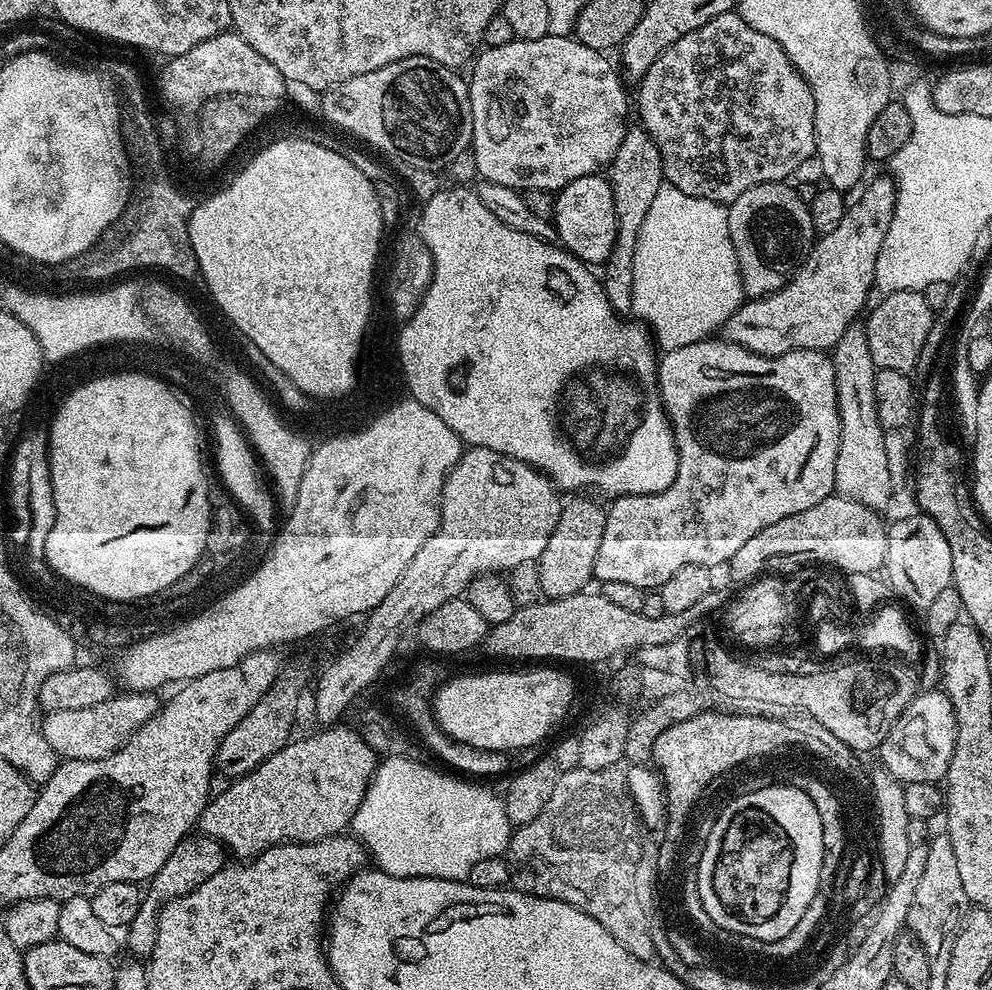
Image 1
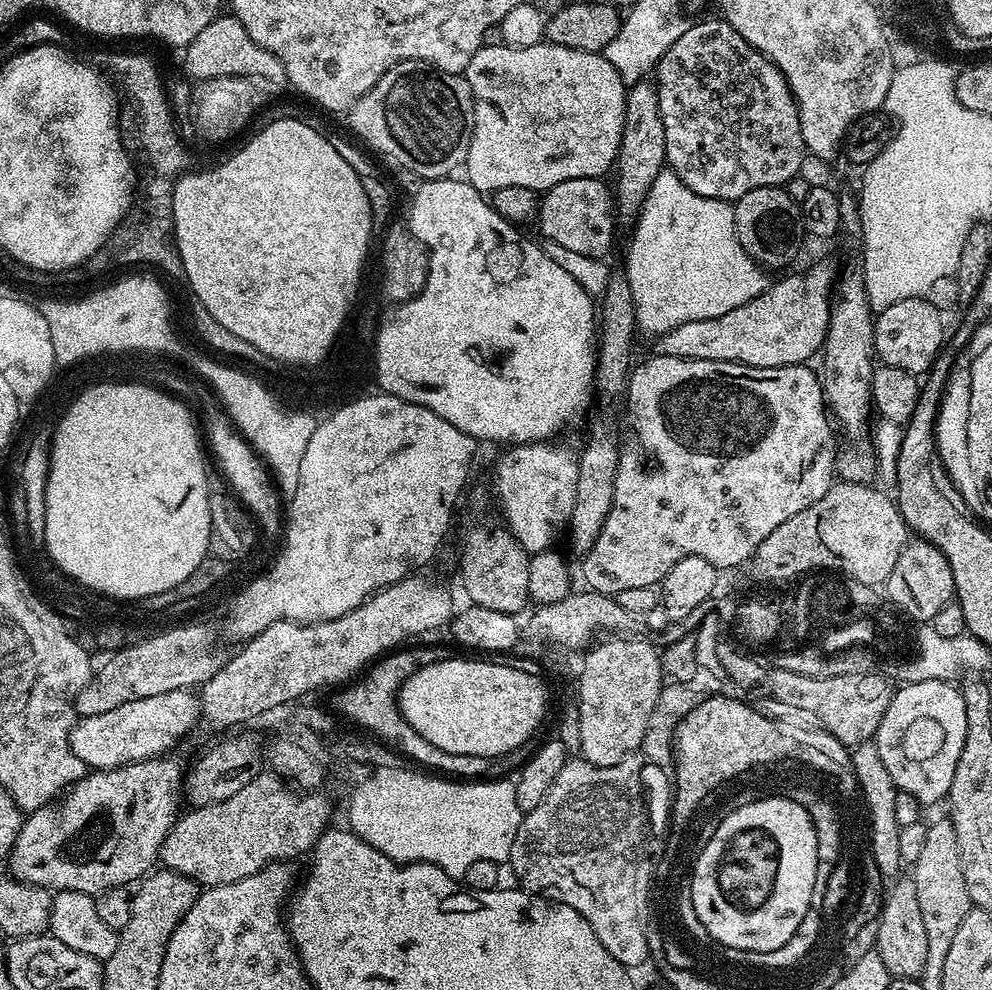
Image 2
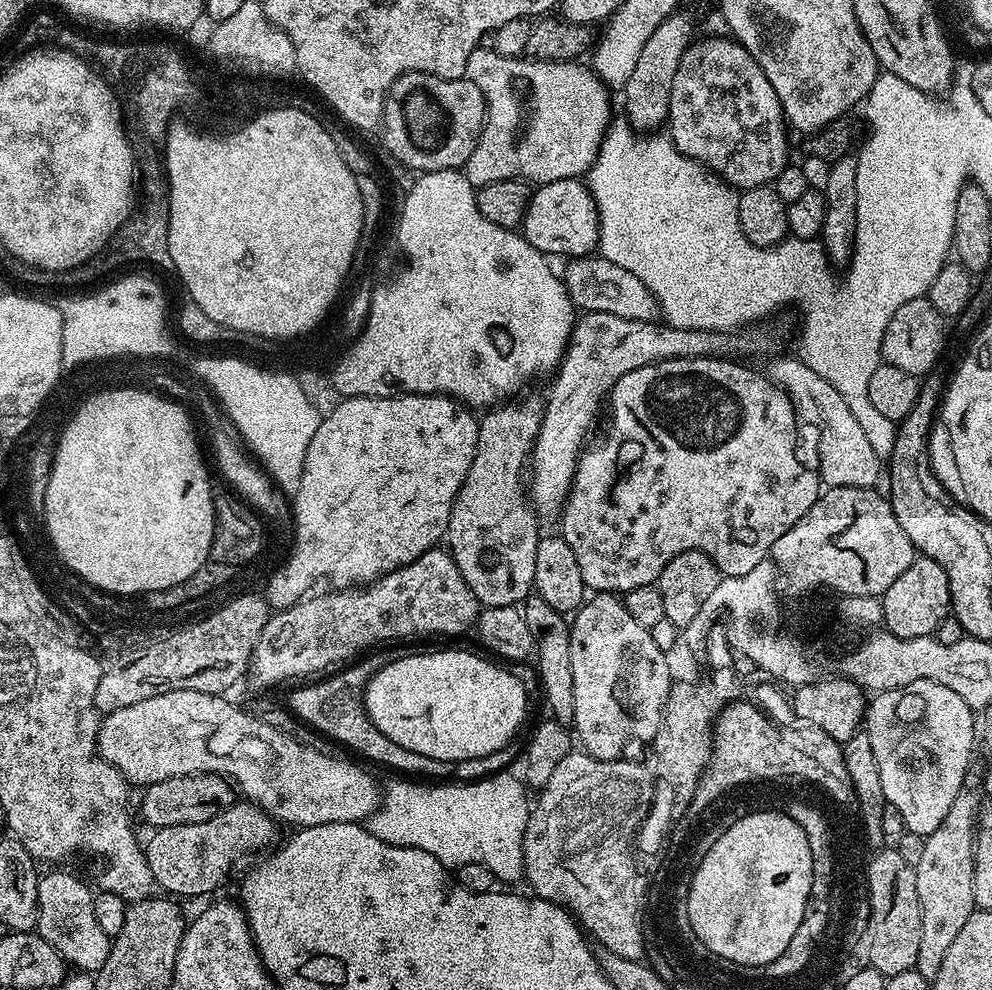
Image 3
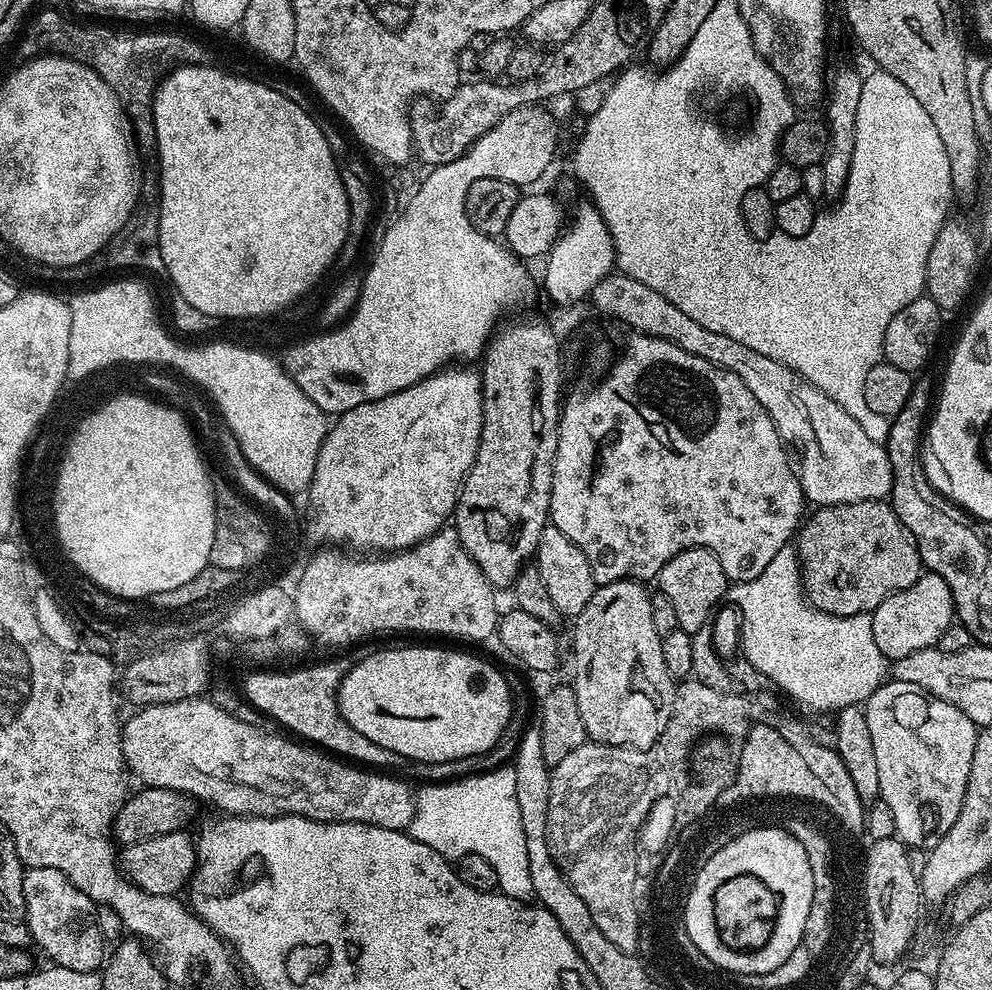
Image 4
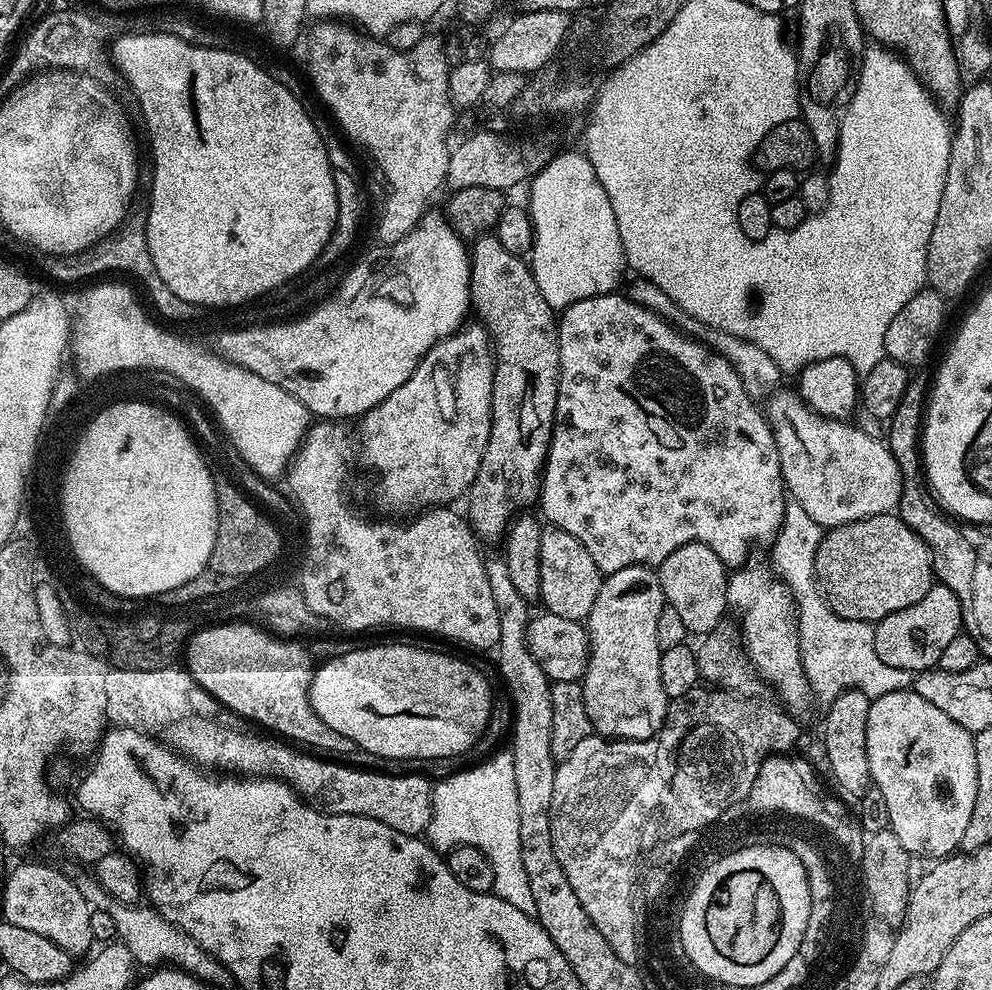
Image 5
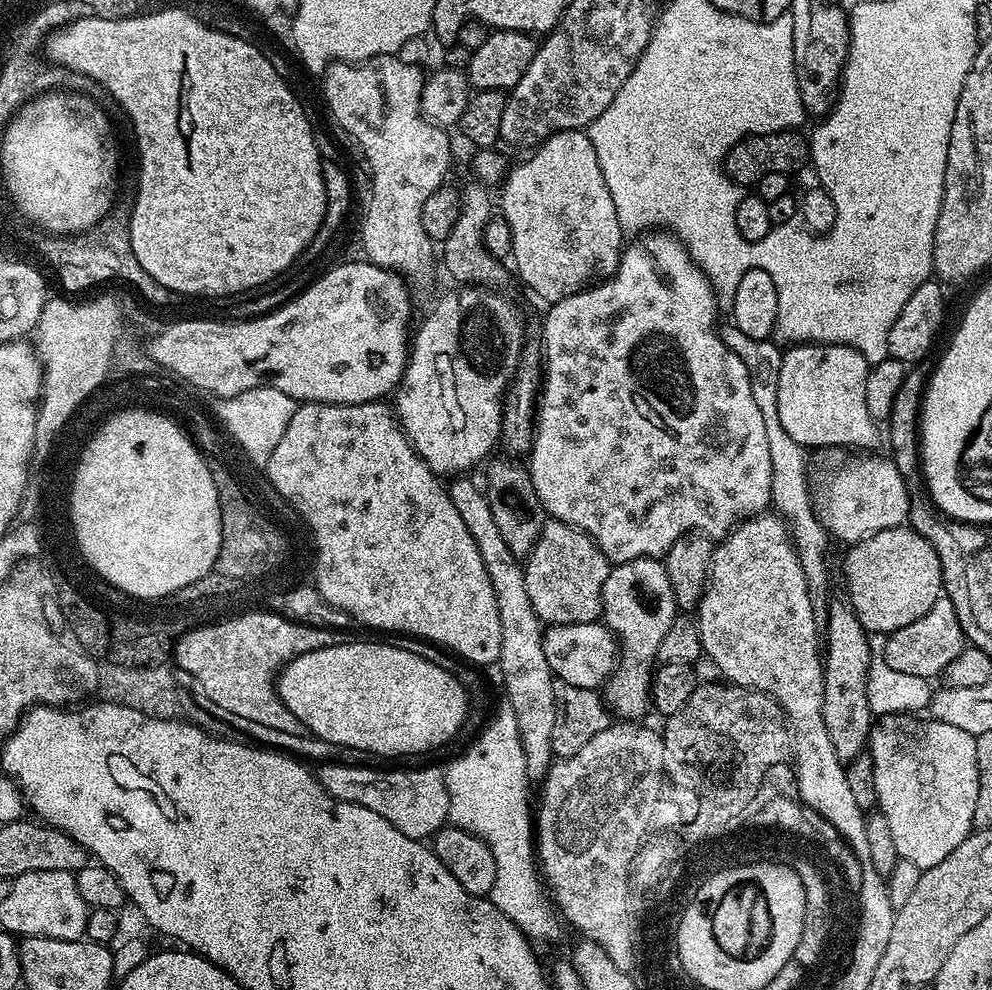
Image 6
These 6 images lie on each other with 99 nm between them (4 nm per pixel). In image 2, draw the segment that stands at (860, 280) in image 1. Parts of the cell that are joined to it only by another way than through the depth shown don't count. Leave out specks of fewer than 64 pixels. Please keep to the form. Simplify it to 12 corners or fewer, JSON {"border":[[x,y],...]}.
{"border":[[837,265],[773,279],[655,355],[755,368],[824,347]]}

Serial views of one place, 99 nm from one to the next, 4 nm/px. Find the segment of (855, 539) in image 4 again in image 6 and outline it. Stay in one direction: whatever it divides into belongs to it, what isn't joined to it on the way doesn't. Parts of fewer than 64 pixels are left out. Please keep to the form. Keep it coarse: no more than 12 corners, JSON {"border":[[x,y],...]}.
{"border":[[911,526],[851,545],[844,588],[869,634],[910,626],[944,579]]}

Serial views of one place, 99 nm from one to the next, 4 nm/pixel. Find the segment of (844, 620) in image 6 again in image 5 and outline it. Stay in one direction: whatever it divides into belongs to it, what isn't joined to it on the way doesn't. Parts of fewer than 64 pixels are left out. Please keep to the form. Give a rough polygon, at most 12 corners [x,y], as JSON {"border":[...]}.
{"border":[[848,688],[826,706],[824,756],[845,801],[873,787],[872,700]]}

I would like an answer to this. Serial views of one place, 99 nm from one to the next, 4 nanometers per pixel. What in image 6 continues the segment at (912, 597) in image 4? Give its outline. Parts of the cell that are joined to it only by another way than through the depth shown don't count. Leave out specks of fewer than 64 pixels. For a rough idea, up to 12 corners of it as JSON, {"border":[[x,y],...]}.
{"border":[[938,602],[884,644],[886,666],[939,677],[966,646],[954,602]]}

